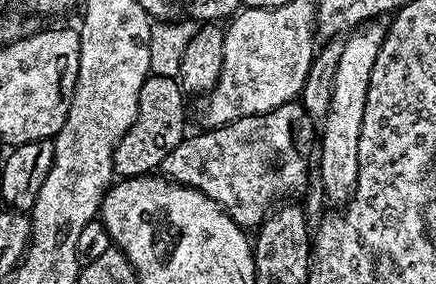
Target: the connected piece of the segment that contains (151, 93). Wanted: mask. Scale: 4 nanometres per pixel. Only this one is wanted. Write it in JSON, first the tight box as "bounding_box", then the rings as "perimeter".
{"bounding_box":[113,74,186,177],"perimeter":[[[149,74],[138,97],[138,117],[134,125],[118,141],[114,149],[113,172],[120,177],[147,175],[155,172],[173,149],[186,137],[184,131],[184,99],[186,92],[175,78],[168,75]]]}

